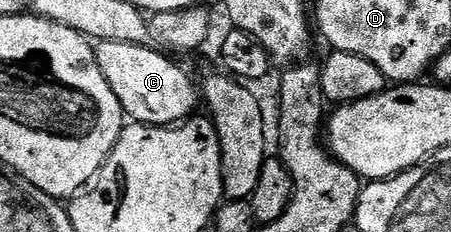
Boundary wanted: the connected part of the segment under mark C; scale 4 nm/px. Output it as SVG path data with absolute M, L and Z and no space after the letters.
M123 41L98 42L95 50L97 64L103 77L107 77L107 85L111 85L115 97L119 97L119 105L133 123L172 127L190 118L196 112L193 110L197 103L199 107L198 88L183 68L169 60L172 58L168 54L149 45L127 45Z

